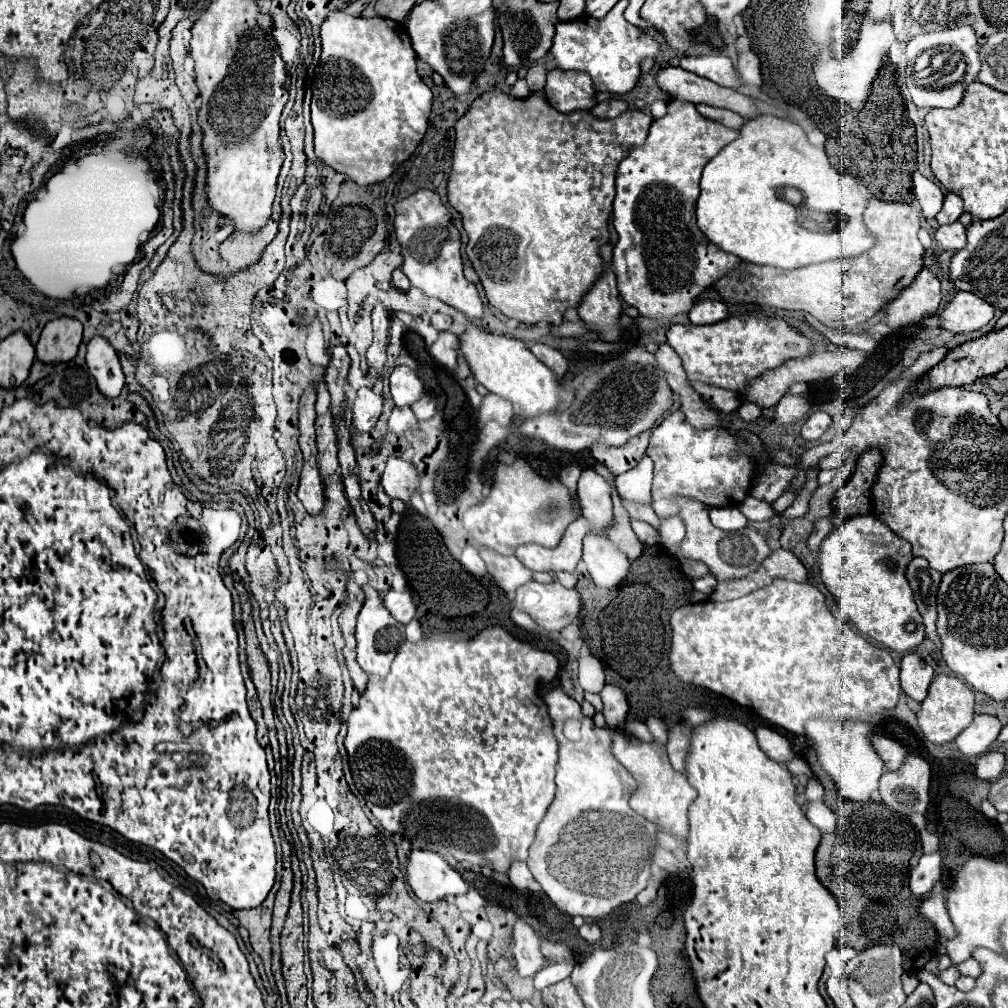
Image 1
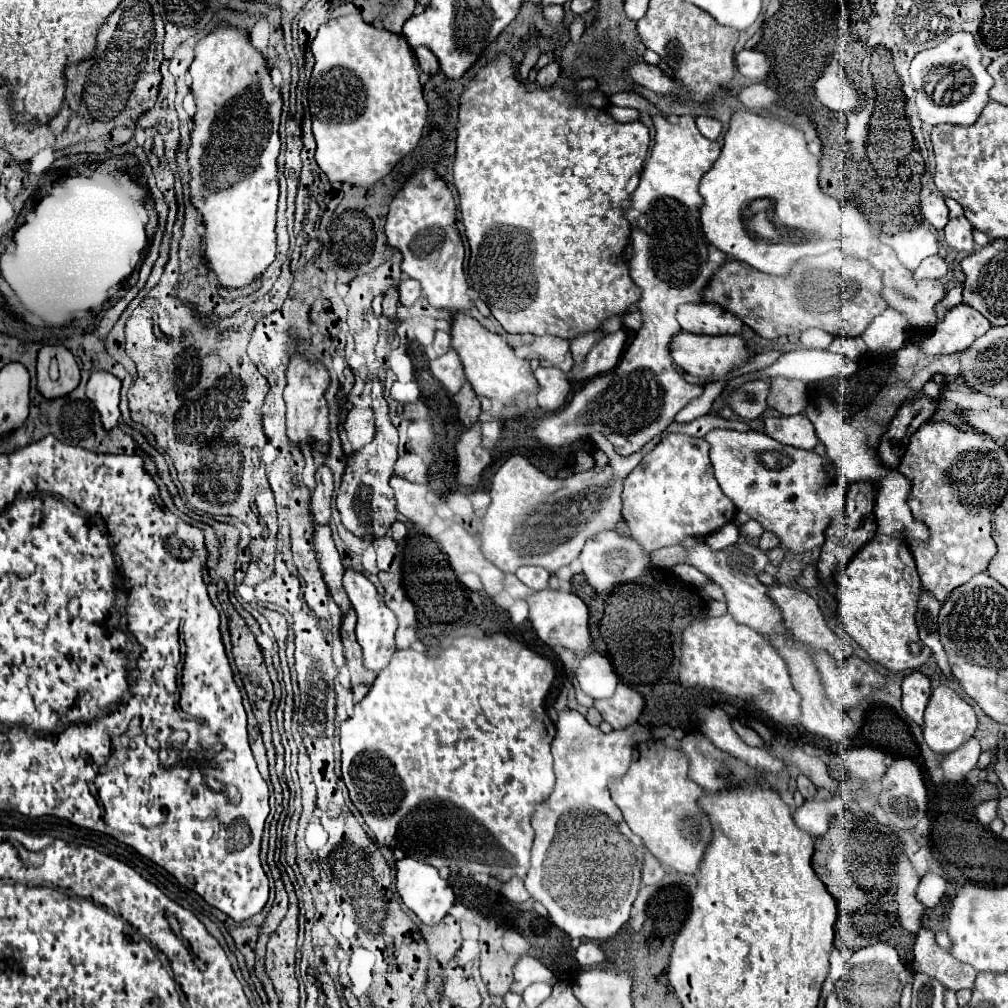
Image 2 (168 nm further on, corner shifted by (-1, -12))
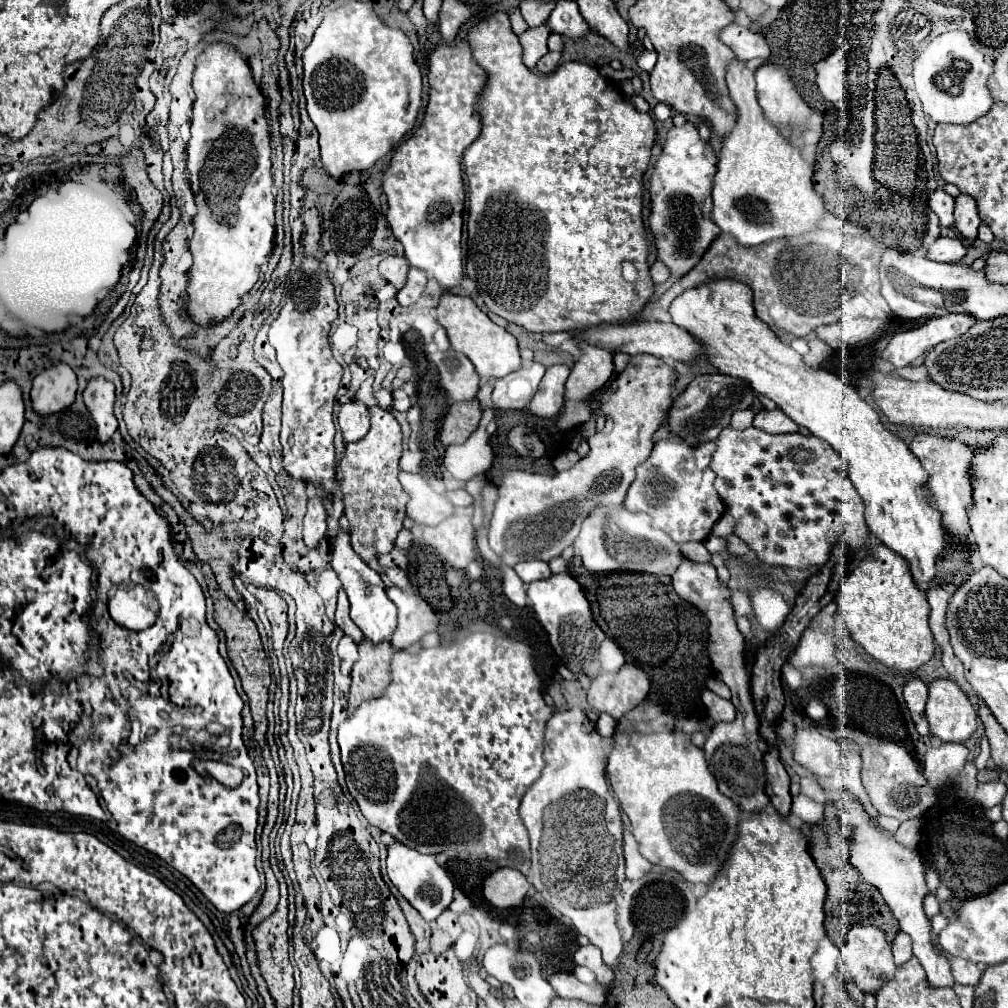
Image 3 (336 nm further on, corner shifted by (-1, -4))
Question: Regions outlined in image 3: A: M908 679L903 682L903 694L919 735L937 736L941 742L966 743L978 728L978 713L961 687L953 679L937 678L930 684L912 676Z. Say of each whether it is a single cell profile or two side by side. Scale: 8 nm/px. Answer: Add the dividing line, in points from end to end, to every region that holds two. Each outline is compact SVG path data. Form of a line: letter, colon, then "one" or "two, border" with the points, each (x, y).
A: two, border (928, 684), (924, 714), (930, 734)

